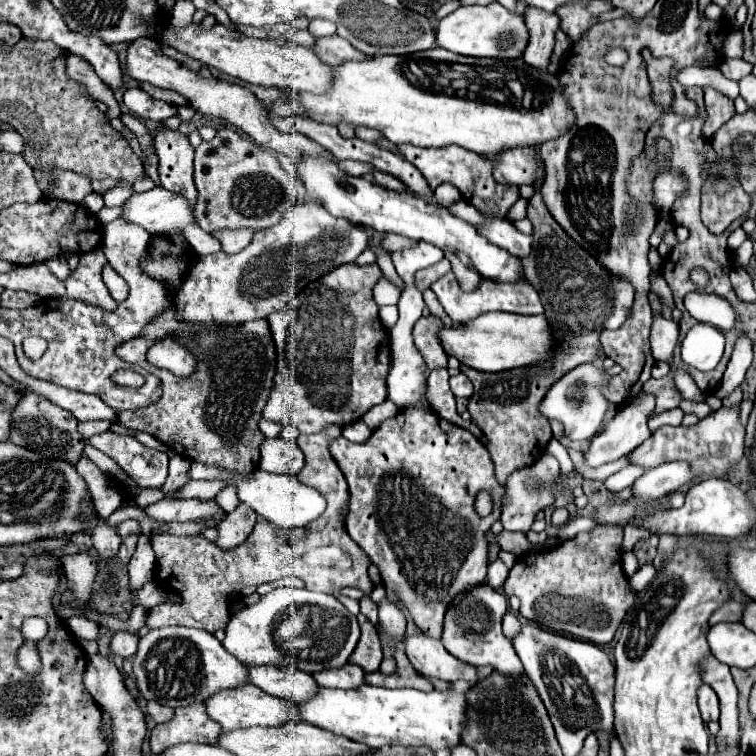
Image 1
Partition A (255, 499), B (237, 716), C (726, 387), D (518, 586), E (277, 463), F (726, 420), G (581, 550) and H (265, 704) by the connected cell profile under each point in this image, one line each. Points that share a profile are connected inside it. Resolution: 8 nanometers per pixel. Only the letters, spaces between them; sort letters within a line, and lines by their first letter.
A
B H
C
D G
E
F

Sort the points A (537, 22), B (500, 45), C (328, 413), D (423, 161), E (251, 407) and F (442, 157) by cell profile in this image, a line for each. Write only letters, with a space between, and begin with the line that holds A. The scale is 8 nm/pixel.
A
B
C
D F
E

